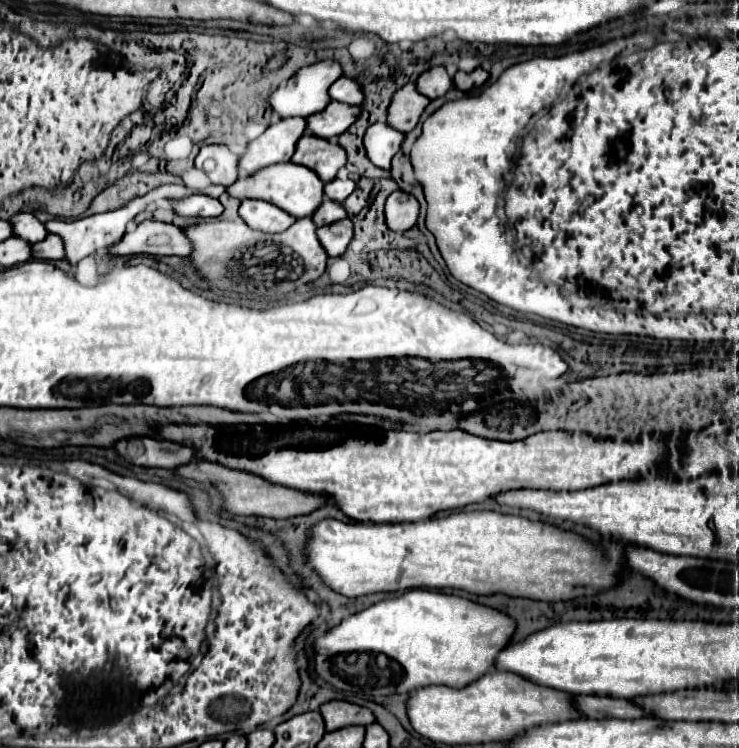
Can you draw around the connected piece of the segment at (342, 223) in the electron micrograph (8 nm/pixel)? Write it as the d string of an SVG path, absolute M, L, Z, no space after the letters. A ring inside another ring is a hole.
M344 218L318 228L318 236L322 238L322 246L326 246L326 252L330 256L342 256L354 236L354 224L350 218Z

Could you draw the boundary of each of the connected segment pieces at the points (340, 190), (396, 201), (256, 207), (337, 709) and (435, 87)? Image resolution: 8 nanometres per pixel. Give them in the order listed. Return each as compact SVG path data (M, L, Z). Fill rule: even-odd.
M336 178L336 180L332 180L332 182L328 182L328 184L324 186L324 194L326 194L330 200L344 202L344 200L348 198L348 194L354 192L354 188L356 188L356 182L354 182L354 180L350 180L350 178L340 180L340 178Z
M396 190L388 196L386 224L390 230L404 232L404 230L412 228L418 220L418 214L420 214L420 204L412 194L408 194L404 190Z
M242 200L240 216L250 228L260 232L282 232L296 222L294 216L266 200Z
M332 700L332 702L322 704L320 714L324 716L326 732L334 732L334 730L354 726L354 724L368 726L376 722L374 714L370 714L368 708L362 708L362 706L344 702L344 700Z
M434 66L416 80L416 86L420 94L424 94L430 100L436 100L436 98L442 98L450 90L452 78L446 74L444 66Z

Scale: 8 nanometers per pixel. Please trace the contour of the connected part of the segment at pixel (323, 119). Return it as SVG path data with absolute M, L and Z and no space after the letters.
M330 102L322 112L308 118L308 130L320 138L332 138L346 132L358 118L360 106Z

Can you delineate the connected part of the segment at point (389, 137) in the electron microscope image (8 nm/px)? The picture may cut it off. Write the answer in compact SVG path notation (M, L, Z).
M378 122L366 130L366 136L364 136L366 154L372 160L372 164L376 164L378 168L390 170L392 158L400 150L404 138L406 134L402 134L400 130L388 126L386 122Z

